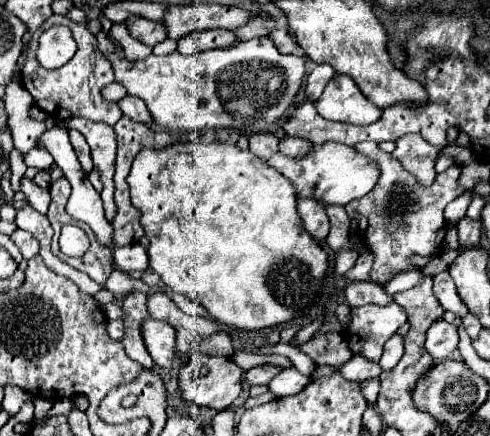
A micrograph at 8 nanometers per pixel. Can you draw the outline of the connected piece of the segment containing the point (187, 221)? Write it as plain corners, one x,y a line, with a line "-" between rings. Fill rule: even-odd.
180,142
180,144
166,146
162,150
146,148
146,150
140,150
138,156
134,158
132,170
126,178
126,182
130,186
130,202
140,210
140,222
142,222
146,238
150,240
150,246
148,246
150,268
174,292
184,294
190,300
202,304
212,314
212,318
218,320
220,324
238,328
238,330
260,330
260,328
268,328
268,326
276,326
276,324
294,320
302,308
310,308
318,300
318,292
322,288
324,274
328,270
328,260
326,260
328,254
302,228
302,222
300,222
300,216
296,210
296,190
290,184
290,180
286,180
282,174
278,174
278,170
270,168
262,158
254,156
250,150
240,150
238,146
228,144
228,142
210,142
210,144

